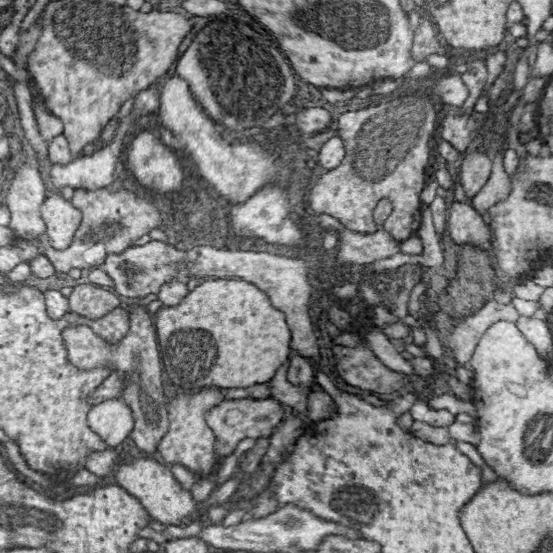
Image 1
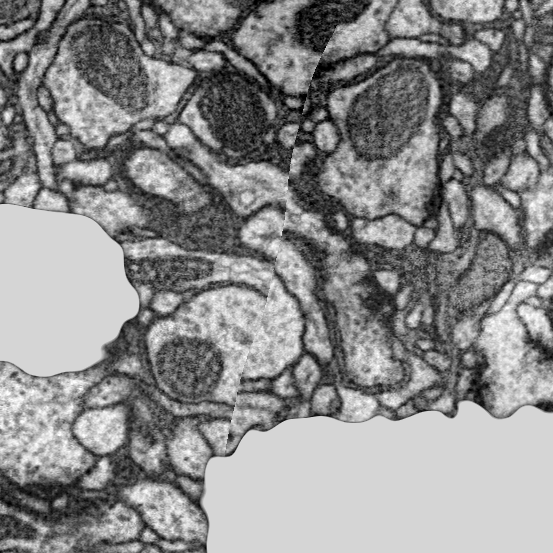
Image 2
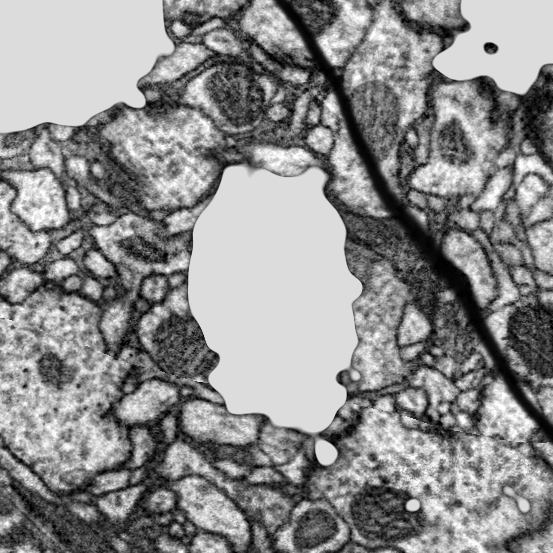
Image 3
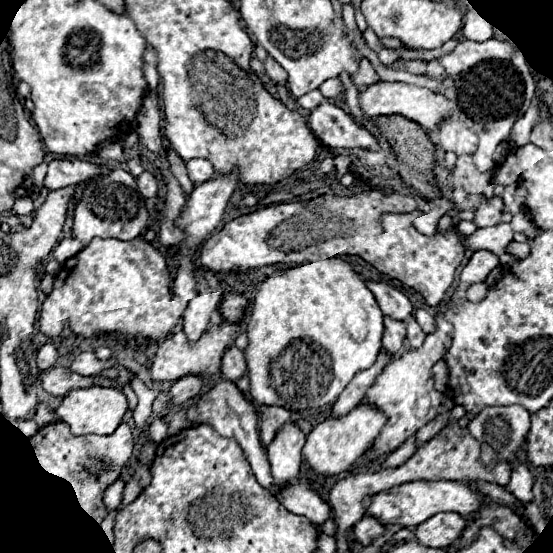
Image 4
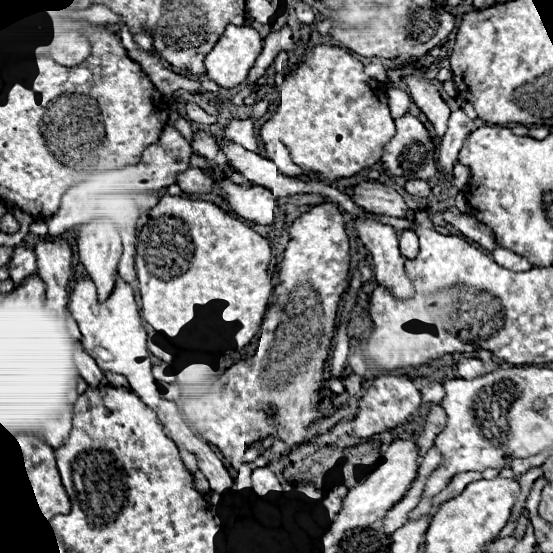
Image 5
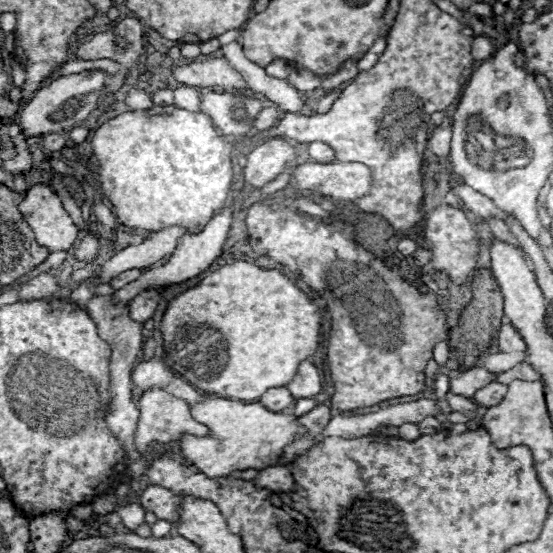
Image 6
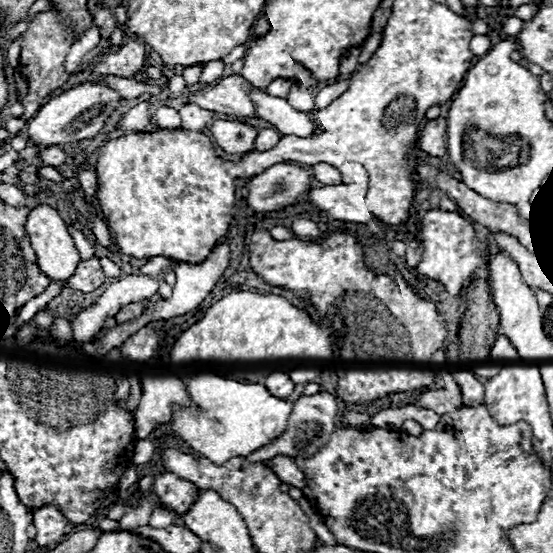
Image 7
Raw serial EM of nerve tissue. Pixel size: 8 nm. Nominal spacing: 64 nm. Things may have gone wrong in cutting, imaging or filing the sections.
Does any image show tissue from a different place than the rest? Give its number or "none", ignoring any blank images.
none

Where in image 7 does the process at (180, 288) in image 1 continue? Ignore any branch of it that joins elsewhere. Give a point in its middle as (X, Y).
(144, 346)

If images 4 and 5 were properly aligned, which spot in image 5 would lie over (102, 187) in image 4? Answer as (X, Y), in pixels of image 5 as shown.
(432, 152)

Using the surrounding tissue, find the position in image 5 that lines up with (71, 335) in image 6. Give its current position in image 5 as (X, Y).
(132, 127)

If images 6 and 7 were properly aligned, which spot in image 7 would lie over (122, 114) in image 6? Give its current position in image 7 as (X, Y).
(125, 134)

